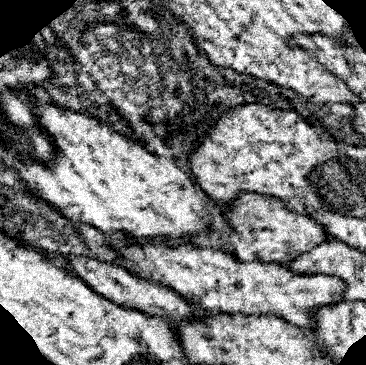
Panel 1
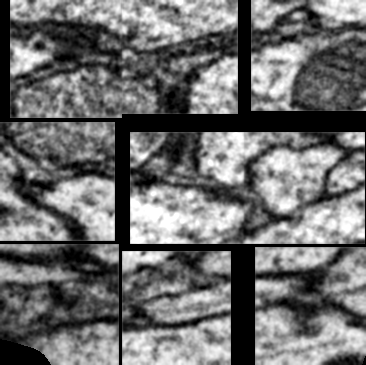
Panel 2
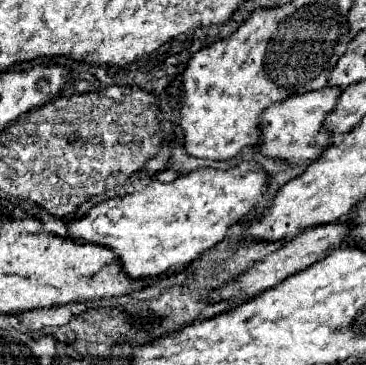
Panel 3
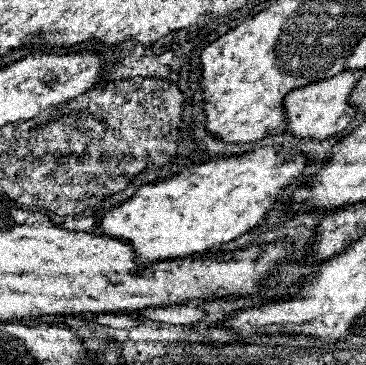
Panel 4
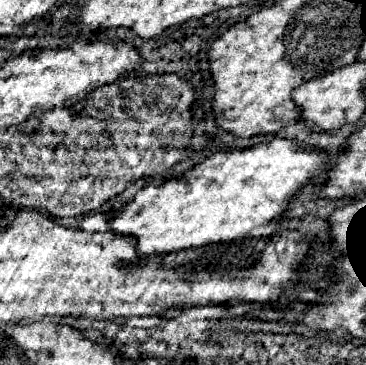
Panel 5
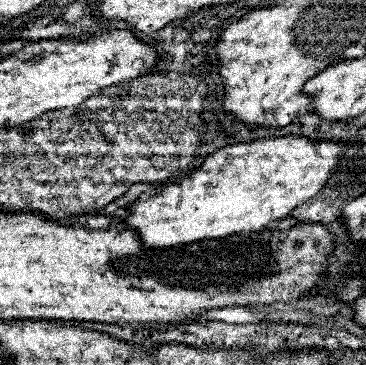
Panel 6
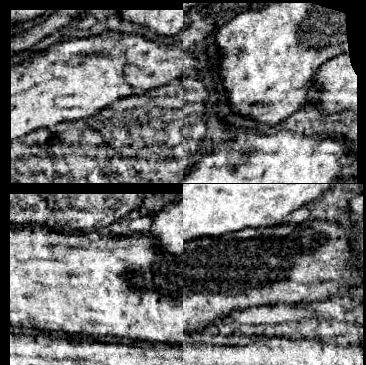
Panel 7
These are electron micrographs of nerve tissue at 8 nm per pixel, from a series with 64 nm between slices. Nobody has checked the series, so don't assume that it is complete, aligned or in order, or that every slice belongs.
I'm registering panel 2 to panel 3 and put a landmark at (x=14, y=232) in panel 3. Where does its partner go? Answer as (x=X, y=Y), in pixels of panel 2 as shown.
(x=0, y=179)

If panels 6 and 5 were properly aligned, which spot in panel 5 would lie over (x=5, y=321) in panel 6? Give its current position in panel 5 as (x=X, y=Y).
(x=5, y=321)

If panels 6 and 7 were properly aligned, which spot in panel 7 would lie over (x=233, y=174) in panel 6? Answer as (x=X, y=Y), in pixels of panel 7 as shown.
(x=224, y=177)

